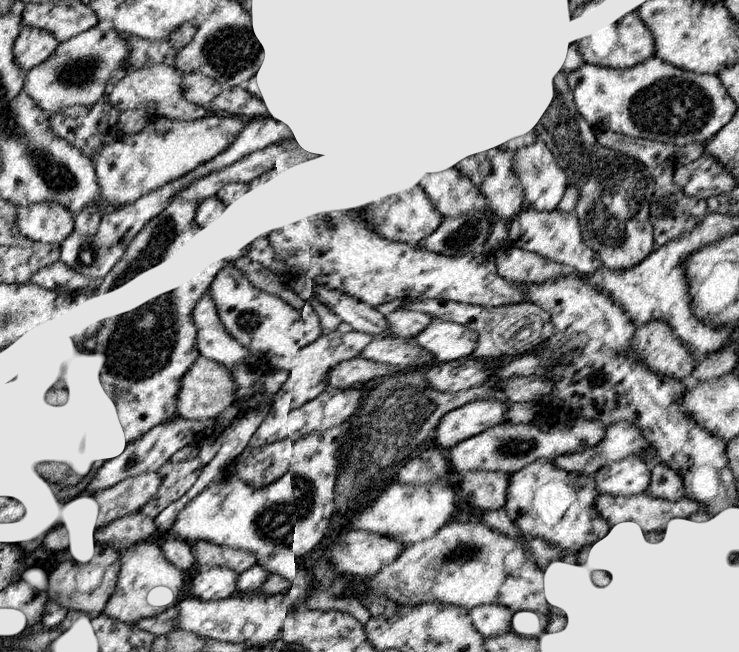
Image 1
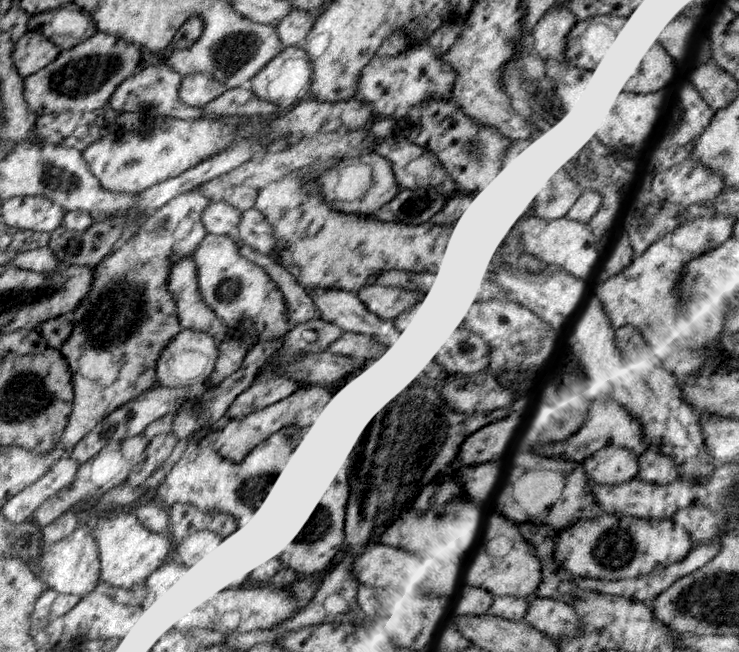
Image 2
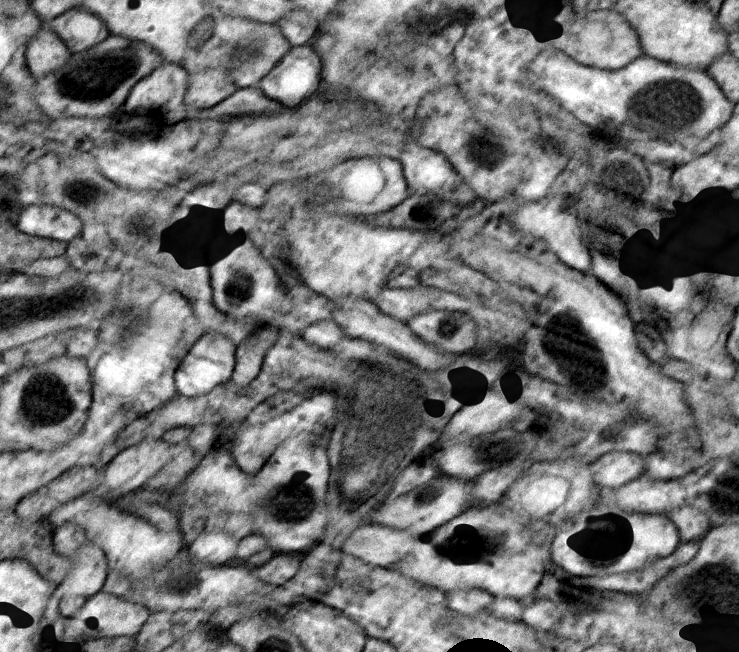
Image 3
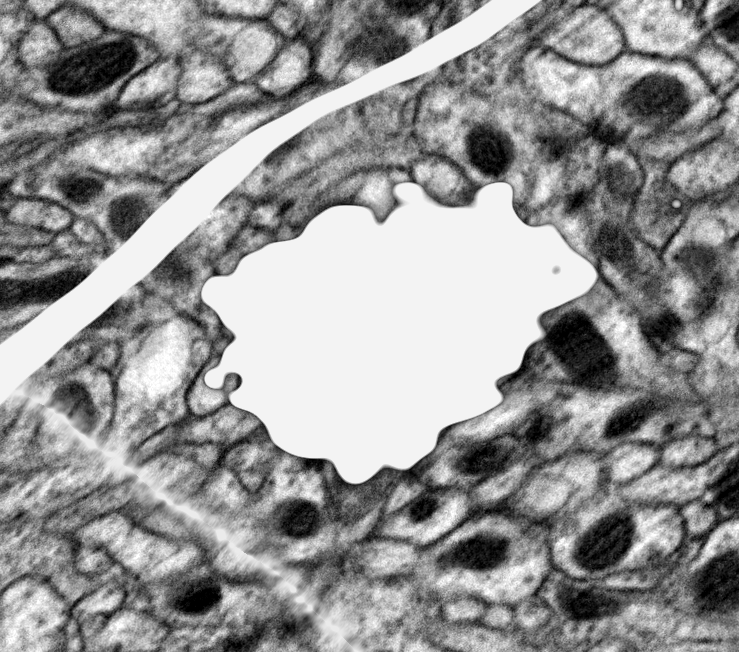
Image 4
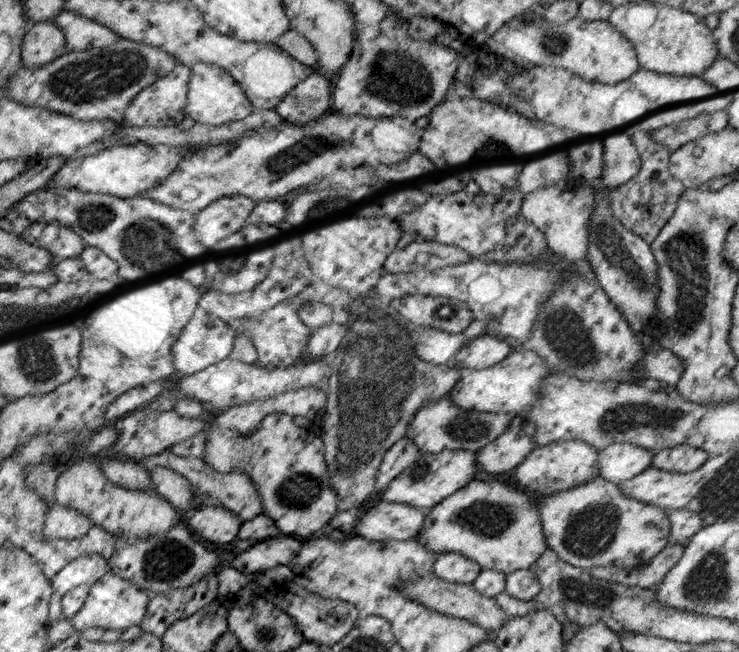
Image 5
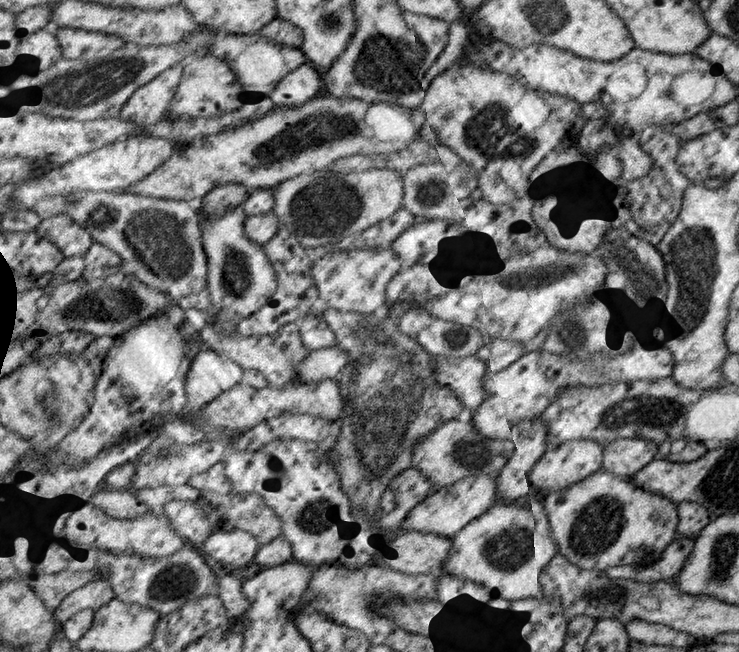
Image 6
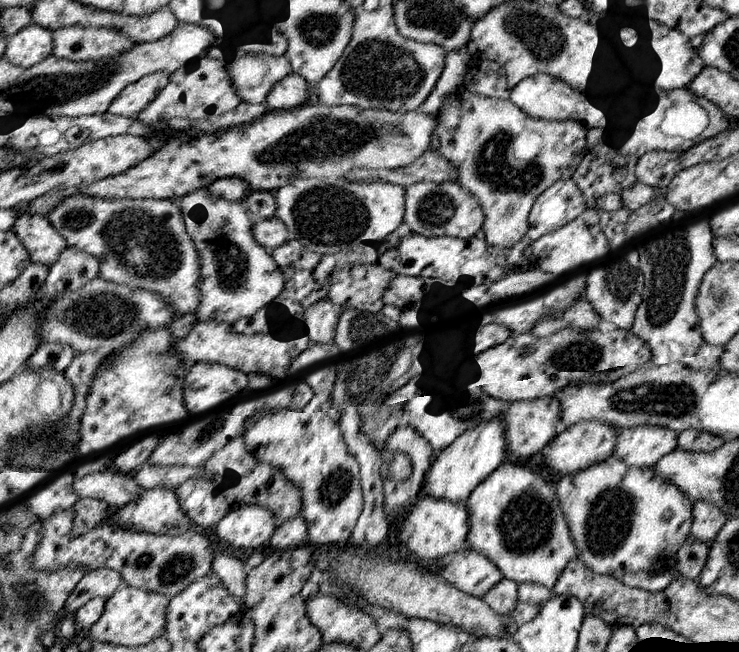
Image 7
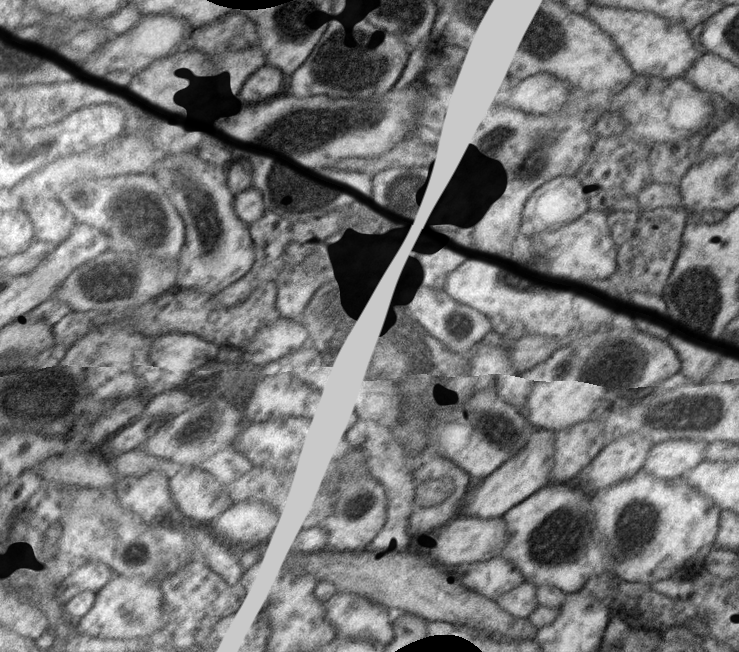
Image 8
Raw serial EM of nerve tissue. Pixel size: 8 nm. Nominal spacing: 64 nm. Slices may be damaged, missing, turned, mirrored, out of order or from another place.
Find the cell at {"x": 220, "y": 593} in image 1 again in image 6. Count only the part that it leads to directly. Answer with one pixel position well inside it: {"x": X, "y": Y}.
{"x": 234, "y": 550}

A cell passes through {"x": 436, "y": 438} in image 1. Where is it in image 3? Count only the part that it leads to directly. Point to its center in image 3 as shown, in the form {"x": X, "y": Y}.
{"x": 490, "y": 412}

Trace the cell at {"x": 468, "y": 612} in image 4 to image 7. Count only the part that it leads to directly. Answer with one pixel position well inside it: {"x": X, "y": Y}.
{"x": 470, "y": 572}

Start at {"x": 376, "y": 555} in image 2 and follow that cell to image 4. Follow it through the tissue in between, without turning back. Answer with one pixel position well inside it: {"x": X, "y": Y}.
{"x": 383, "y": 558}

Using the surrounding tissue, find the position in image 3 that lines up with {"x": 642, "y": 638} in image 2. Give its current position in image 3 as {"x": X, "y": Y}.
{"x": 629, "y": 632}

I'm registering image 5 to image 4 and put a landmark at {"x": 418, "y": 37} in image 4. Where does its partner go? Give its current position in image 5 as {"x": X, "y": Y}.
{"x": 443, "y": 76}

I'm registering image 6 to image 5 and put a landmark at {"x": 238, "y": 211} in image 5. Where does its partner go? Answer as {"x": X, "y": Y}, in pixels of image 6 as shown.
{"x": 230, "y": 202}

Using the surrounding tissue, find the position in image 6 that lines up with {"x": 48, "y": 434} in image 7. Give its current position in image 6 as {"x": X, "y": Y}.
{"x": 60, "y": 408}

